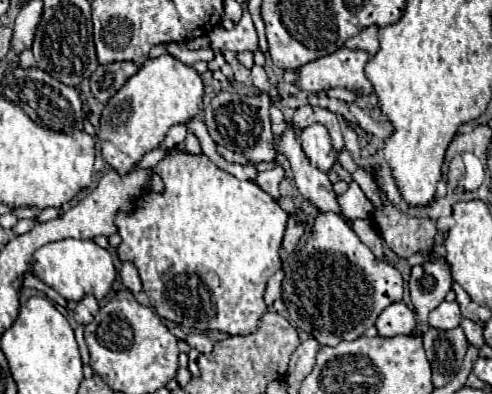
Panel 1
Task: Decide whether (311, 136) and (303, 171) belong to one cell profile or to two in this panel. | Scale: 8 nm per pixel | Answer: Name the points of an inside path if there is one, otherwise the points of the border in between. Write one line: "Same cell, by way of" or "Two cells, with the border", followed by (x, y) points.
Two cells, with the border (299, 131), (299, 140), (308, 161), (314, 167), (320, 169), (320, 171), (325, 171), (328, 174)

